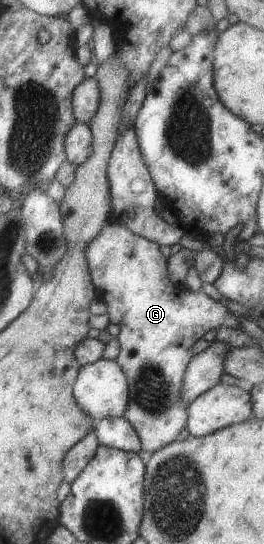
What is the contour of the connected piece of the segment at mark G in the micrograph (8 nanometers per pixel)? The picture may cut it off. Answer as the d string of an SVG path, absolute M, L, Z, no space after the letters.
M109 222L100 232L100 235L87 247L86 259L89 265L89 272L91 280L93 281L97 298L102 300L108 305L108 313L110 315L110 323L116 324L120 328L119 336L117 337L120 342L120 355L116 359L120 369L125 373L127 382L129 383L129 404L127 410L124 412L123 417L132 424L134 431L137 433L141 443L140 455L146 461L154 452L160 448L177 441L178 435L182 428L187 426L187 406L181 400L181 385L183 382L184 374L187 372L188 364L192 361L194 356L192 347L199 340L202 339L205 333L213 329L220 329L221 327L229 327L232 329L239 329L239 323L234 313L230 312L220 302L215 302L212 298L206 296L201 291L192 293L187 284L174 283L170 279L168 260L164 254L160 252L160 245L151 242L146 238L139 235L134 235L126 226Z

